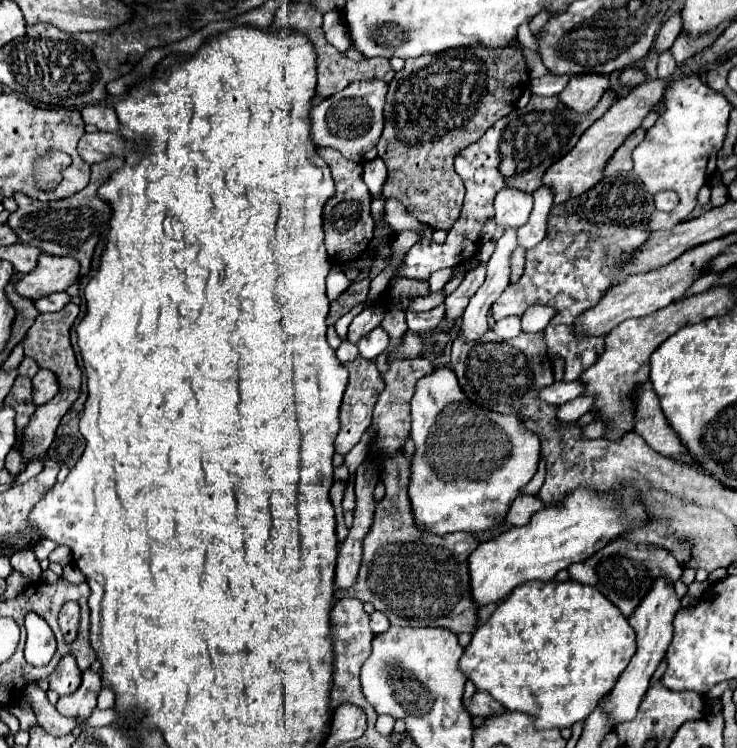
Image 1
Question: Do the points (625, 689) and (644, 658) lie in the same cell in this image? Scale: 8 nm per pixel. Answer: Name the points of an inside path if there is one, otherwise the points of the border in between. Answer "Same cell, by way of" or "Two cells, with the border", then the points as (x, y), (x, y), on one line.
Same cell, by way of (638, 672)

